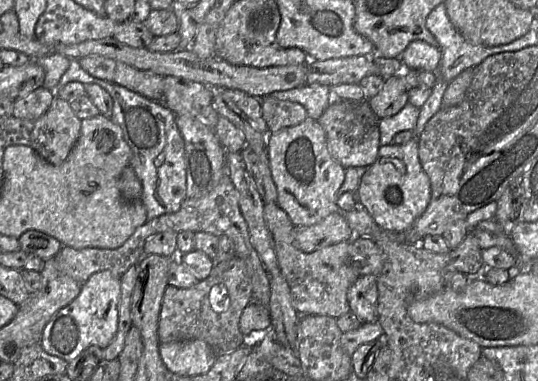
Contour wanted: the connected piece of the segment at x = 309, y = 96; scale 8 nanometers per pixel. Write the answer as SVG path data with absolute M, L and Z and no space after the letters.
M318 83L273 92L270 96L281 101L299 103L307 111L308 117L317 121L332 103L330 88Z

